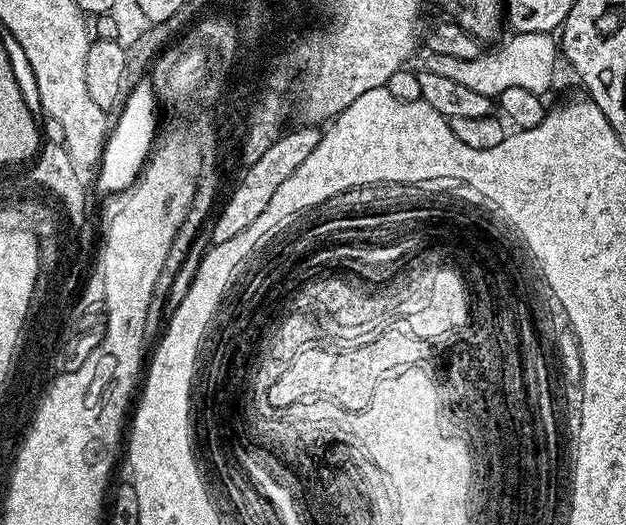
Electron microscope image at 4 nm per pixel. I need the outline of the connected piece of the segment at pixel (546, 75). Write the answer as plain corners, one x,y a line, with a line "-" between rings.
549,32
542,33
514,33
511,38
499,49
498,52
481,53
476,58
470,60
459,60
456,57
443,56
442,54
427,54
426,61
422,63
423,68
426,68
432,73
447,77
481,95
486,95
496,99
502,91
511,87
522,87
527,91
543,96
545,90
551,85
554,79
554,71
556,69
556,61
559,62
560,51
557,40
553,34

